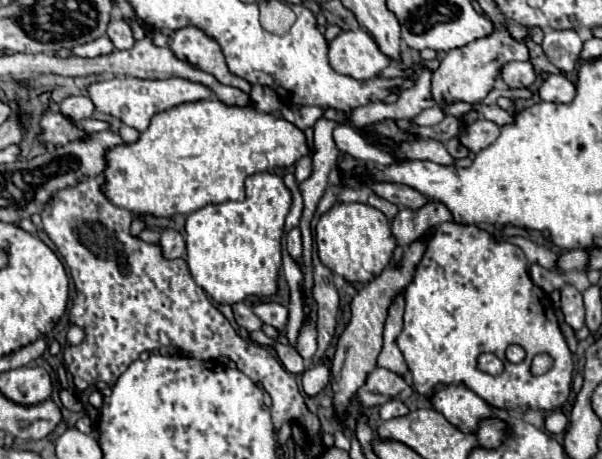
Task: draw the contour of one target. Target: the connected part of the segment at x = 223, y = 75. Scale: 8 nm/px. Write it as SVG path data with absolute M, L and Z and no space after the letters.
M185 26L175 30L171 38L171 50L179 60L185 60L195 68L213 74L221 84L241 88L243 92L251 92L253 88L245 78L239 78L229 72L221 46L201 28Z

